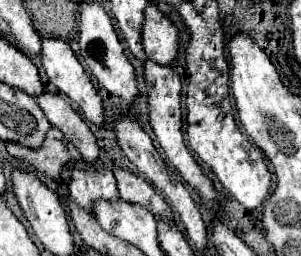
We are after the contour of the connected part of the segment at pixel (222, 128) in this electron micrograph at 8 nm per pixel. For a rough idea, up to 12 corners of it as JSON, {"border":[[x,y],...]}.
{"border":[[226,43],[186,47],[188,143],[246,209],[272,189],[240,131]]}

